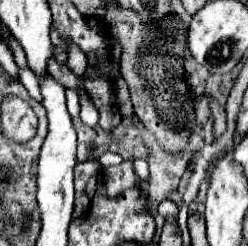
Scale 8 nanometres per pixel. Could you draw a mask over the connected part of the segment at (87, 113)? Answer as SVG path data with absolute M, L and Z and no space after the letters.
M79 96L79 102L81 102L81 122L87 126L97 126L99 122L97 106L89 98L83 98L83 96Z

